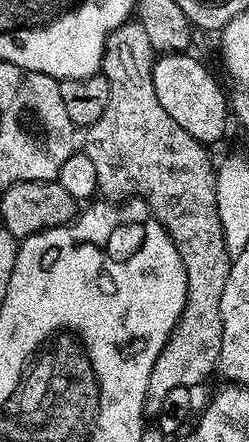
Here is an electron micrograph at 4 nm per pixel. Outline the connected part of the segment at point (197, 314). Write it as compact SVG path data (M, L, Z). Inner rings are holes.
M137 19L126 21L116 31L112 31L106 40L102 56L101 76L108 83L108 107L104 107L104 115L96 119L85 130L86 145L84 151L88 159L92 159L92 167L96 170L98 193L103 198L115 203L123 199L137 199L150 208L154 218L168 231L186 272L186 302L178 317L170 338L164 343L164 349L152 363L152 375L148 375L148 391L146 392L145 412L157 415L160 403L164 403L164 395L176 387L189 385L197 387L211 372L217 370L220 359L220 343L222 342L222 320L220 319L220 295L224 291L224 283L228 283L228 271L232 254L226 250L224 233L220 223L220 215L216 207L216 165L210 162L206 154L207 146L197 141L164 107L160 107L160 99L156 99L156 87L152 83L152 71L156 54L152 43L148 43L148 34Z

